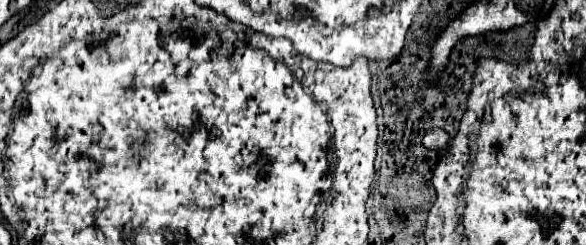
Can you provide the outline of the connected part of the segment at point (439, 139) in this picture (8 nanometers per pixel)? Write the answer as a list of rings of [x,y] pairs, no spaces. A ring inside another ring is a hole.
[[[433,130],[433,132],[427,132],[427,134],[423,136],[423,146],[425,146],[425,148],[443,150],[443,148],[447,148],[447,142],[449,142],[449,136],[447,136],[447,132],[443,132],[443,130]]]

